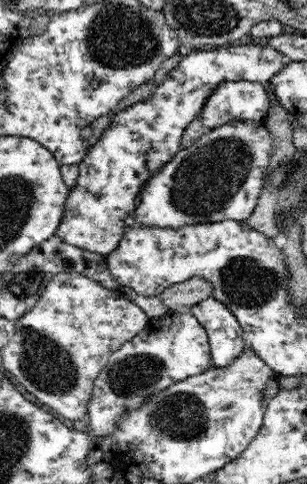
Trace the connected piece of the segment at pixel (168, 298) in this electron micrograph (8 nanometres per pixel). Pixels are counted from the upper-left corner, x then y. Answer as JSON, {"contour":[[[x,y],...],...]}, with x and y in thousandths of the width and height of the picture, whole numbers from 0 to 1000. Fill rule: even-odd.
{"contour":[[[632,570],[612,581],[544,593],[518,616],[550,640],[593,640],[619,638],[629,630],[658,624],[661,618],[694,614],[707,605],[671,576]]]}

